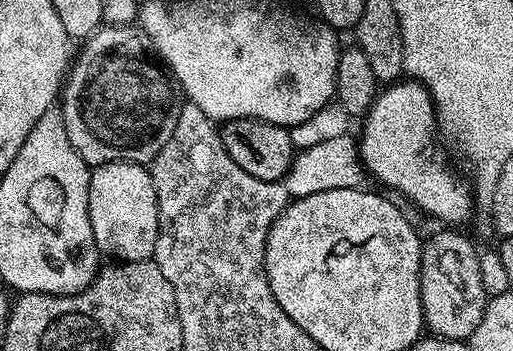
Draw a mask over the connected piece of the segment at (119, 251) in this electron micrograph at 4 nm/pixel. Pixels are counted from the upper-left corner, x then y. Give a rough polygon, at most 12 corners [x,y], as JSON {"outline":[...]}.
{"outline":[[118,160],[90,173],[103,257],[149,260],[158,203],[149,171]]}

